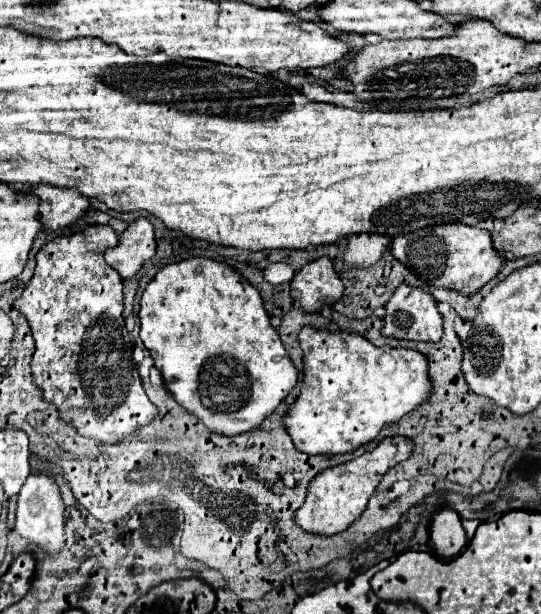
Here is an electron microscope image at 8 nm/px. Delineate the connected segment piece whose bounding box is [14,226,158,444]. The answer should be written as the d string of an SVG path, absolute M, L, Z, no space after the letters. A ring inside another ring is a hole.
M88 226L70 236L56 236L38 250L34 276L14 302L14 308L26 316L36 342L36 352L32 356L36 386L40 386L44 398L60 410L62 420L74 424L82 436L106 444L114 444L122 436L136 432L158 414L158 408L154 408L142 388L138 364L132 358L134 346L122 318L122 278L104 262L106 248L114 244L118 244L118 234L110 226Z

